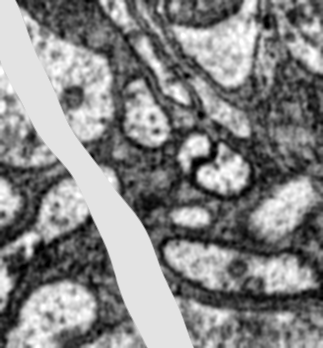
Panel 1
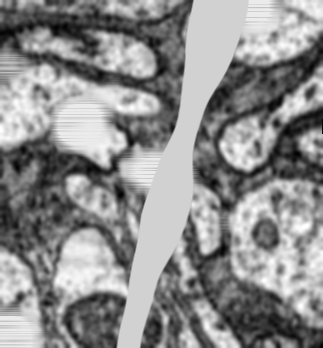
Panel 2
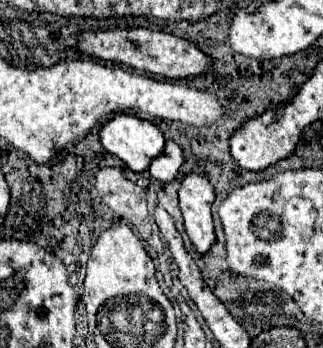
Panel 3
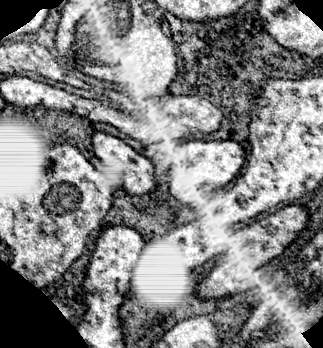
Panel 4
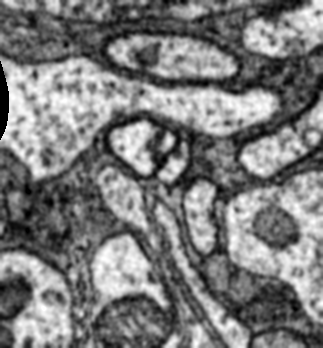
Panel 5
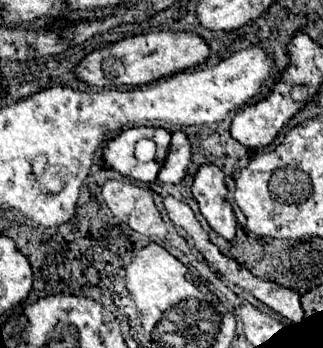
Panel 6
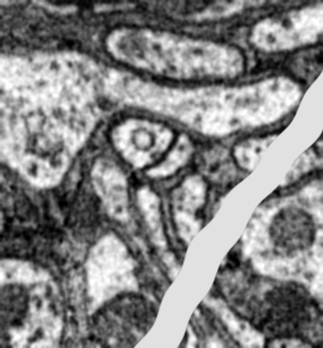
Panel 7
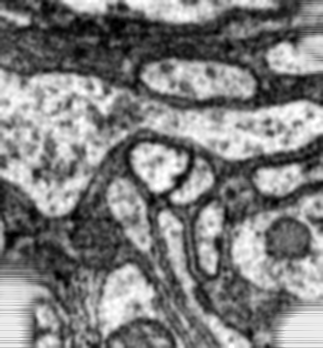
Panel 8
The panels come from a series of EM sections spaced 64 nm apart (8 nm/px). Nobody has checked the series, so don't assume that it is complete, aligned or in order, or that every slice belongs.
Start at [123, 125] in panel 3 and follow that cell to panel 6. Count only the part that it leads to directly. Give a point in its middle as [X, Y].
[119, 154]

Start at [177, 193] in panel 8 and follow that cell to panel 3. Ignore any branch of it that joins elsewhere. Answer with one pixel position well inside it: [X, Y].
[165, 168]

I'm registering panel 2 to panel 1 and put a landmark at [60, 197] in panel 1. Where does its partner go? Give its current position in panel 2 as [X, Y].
[248, 145]

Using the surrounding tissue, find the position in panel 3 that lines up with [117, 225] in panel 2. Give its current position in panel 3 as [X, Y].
[145, 222]

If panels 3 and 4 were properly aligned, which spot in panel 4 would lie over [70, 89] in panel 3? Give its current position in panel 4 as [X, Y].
[296, 162]

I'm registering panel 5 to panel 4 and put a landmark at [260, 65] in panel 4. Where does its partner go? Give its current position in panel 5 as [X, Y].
[35, 187]

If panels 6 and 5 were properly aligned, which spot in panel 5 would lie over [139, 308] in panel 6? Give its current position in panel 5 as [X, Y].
[97, 294]

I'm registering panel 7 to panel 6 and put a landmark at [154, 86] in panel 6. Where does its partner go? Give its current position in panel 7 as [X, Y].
[175, 83]

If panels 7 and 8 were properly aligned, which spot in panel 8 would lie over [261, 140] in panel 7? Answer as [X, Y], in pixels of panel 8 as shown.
[275, 164]

